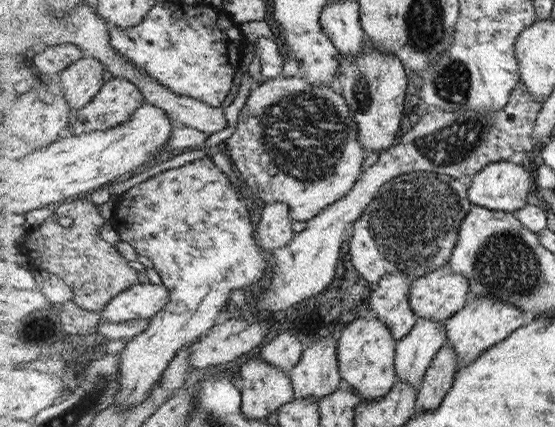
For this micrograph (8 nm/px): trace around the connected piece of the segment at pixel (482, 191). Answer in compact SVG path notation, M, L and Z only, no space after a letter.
M506 160L487 164L473 175L468 192L474 205L514 214L526 207L530 186L530 172Z

